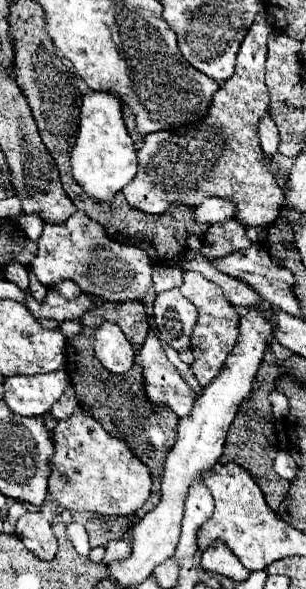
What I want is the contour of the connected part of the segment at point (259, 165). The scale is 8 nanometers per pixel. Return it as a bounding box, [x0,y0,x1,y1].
[123,18,283,226]

